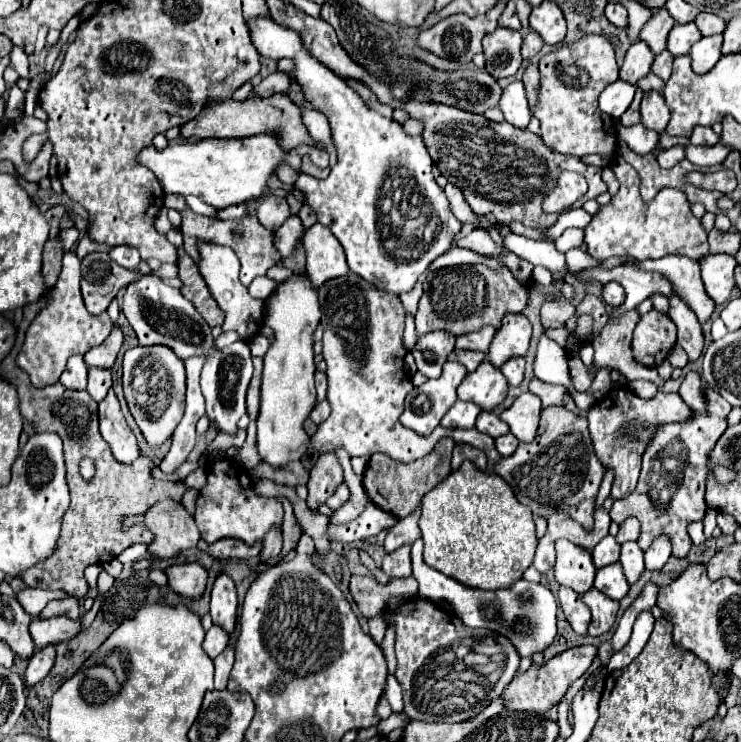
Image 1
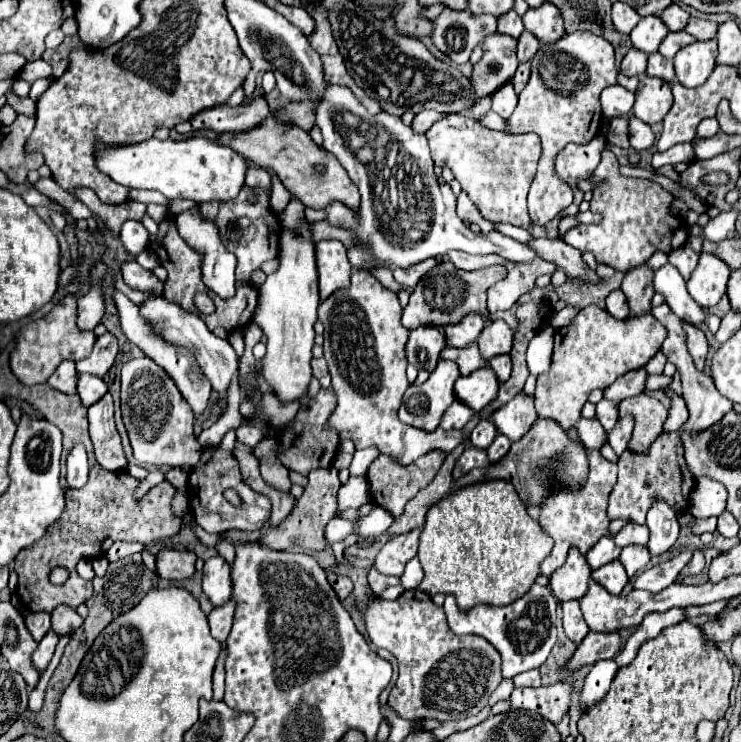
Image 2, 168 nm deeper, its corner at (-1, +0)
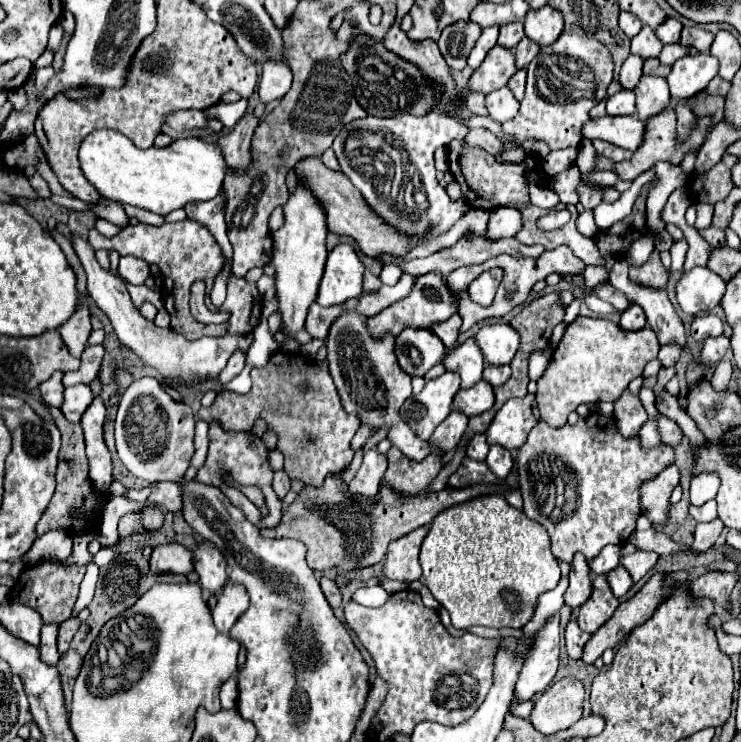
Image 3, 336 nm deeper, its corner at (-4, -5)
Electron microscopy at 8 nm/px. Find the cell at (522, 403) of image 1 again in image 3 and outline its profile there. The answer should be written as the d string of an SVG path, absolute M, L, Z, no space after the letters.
M534 395L522 399L510 399L490 423L486 437L490 445L502 445L508 451L524 445L530 429L538 423L538 407Z

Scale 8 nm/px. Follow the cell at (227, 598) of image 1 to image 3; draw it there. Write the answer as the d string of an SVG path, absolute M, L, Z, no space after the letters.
M202 541L192 551L192 561L194 561L194 571L200 577L202 589L210 593L218 593L228 581L224 555L210 541Z

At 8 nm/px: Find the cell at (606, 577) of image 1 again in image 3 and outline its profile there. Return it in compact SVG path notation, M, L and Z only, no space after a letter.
M618 565L612 573L608 573L608 583L610 583L610 587L612 587L612 591L614 591L614 595L620 599L630 587L632 587L632 577L630 577L630 573L622 567L622 565Z

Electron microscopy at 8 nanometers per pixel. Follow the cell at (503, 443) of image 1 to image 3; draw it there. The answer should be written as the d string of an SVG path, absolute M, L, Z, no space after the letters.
M492 445L490 453L486 457L486 465L490 467L490 471L498 477L498 479L506 479L514 467L514 459L512 453L500 445Z

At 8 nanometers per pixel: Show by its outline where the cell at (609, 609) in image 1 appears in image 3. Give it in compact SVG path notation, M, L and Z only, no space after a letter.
M598 575L592 579L592 595L580 607L578 613L578 627L586 633L594 633L600 629L616 611L620 601L612 595L612 589L606 581L606 575Z

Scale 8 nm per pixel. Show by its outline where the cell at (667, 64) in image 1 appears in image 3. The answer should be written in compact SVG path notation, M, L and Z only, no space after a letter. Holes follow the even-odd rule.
M646 59L644 61L644 73L646 75L658 75L658 77L668 77L668 73L662 73L662 71L670 71L670 67L662 65L658 59ZM652 71L660 71L660 73L652 73Z

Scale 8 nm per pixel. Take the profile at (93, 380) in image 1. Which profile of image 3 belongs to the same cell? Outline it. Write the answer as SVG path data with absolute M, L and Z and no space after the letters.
M74 385L74 387L68 387L64 391L64 403L60 407L60 411L64 413L64 417L72 423L78 423L82 413L86 411L86 407L92 403L92 393L90 393L90 387L88 385Z

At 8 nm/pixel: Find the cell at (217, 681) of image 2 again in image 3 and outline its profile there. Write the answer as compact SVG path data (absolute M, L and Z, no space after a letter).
M230 677L222 689L220 689L220 701L222 701L222 709L236 709L236 697L238 697L238 689L236 689L236 679Z

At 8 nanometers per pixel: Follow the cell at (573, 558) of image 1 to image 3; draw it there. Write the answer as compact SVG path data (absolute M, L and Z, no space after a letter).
M576 553L572 565L570 565L570 585L564 593L564 603L568 607L580 607L590 597L592 585L590 585L590 567L586 557Z

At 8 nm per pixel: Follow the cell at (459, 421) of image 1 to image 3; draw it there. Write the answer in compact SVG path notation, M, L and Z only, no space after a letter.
M452 411L434 431L434 435L428 439L428 445L432 449L440 449L442 453L448 453L450 449L458 447L460 437L468 425L468 417L460 411Z

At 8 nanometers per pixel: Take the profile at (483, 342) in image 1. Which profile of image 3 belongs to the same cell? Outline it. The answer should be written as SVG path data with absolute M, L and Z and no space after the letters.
M456 313L456 315L450 317L448 321L442 321L442 323L432 325L430 331L434 331L448 349L454 349L454 343L456 343L456 339L458 339L458 329L460 329L460 325L462 325L462 319L460 319L460 315Z

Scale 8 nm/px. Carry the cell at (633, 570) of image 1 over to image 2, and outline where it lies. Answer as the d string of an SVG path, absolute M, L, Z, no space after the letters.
M631 544L631 546L625 546L625 548L621 550L619 560L621 560L621 564L625 566L627 576L633 578L639 570L643 570L643 568L651 562L651 556L649 556L647 546L635 546L635 544Z

